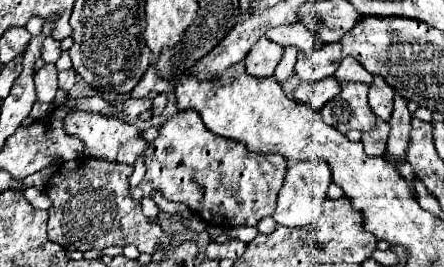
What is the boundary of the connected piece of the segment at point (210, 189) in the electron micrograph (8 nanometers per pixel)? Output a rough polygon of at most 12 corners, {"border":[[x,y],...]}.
{"border":[[177,111],[139,187],[207,225],[273,215],[287,161]]}

